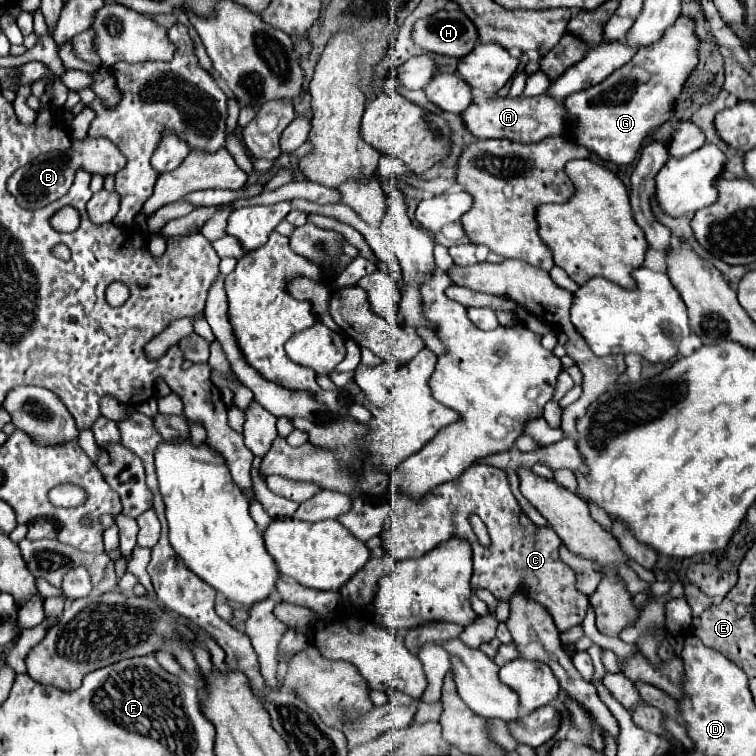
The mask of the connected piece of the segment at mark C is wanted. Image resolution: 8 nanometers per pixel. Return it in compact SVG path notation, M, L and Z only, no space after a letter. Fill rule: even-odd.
M353 453L353 461L359 461L357 469L357 489L351 493L351 499L361 495L381 497L393 501L391 528L381 533L382 547L395 559L421 557L435 543L457 535L467 539L473 547L473 589L485 587L499 599L509 599L519 587L527 585L533 599L547 607L557 629L569 631L579 625L589 609L589 601L575 587L575 573L569 565L565 565L559 557L561 539L551 527L535 527L513 497L507 477L501 469L491 465L475 463L455 481L441 483L435 491L429 491L425 497L413 499L407 495L399 495L391 483L391 473L383 471L383 467L375 467L367 463L369 457L365 453ZM471 515L479 515L489 531L489 547L483 547L473 533L469 523Z

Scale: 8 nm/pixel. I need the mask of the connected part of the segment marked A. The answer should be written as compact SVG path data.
M525 95L519 97L473 97L471 105L459 115L465 129L475 139L509 139L517 143L535 143L551 135L563 135L565 131L565 111L563 103L555 101L549 95L537 95L527 99Z

